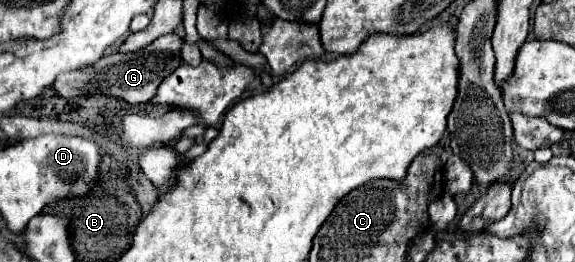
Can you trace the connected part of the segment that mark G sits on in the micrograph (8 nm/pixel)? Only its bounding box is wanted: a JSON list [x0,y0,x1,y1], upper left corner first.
[52,34,182,104]

